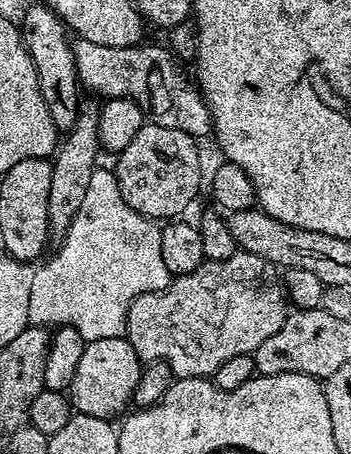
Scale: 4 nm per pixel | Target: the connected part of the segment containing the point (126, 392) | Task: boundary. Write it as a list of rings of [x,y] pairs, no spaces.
[[[124,336],[87,341],[82,350],[82,359],[78,361],[78,370],[74,370],[74,382],[70,389],[73,409],[79,415],[103,420],[112,420],[116,415],[119,417],[129,407],[141,371],[140,356]]]

